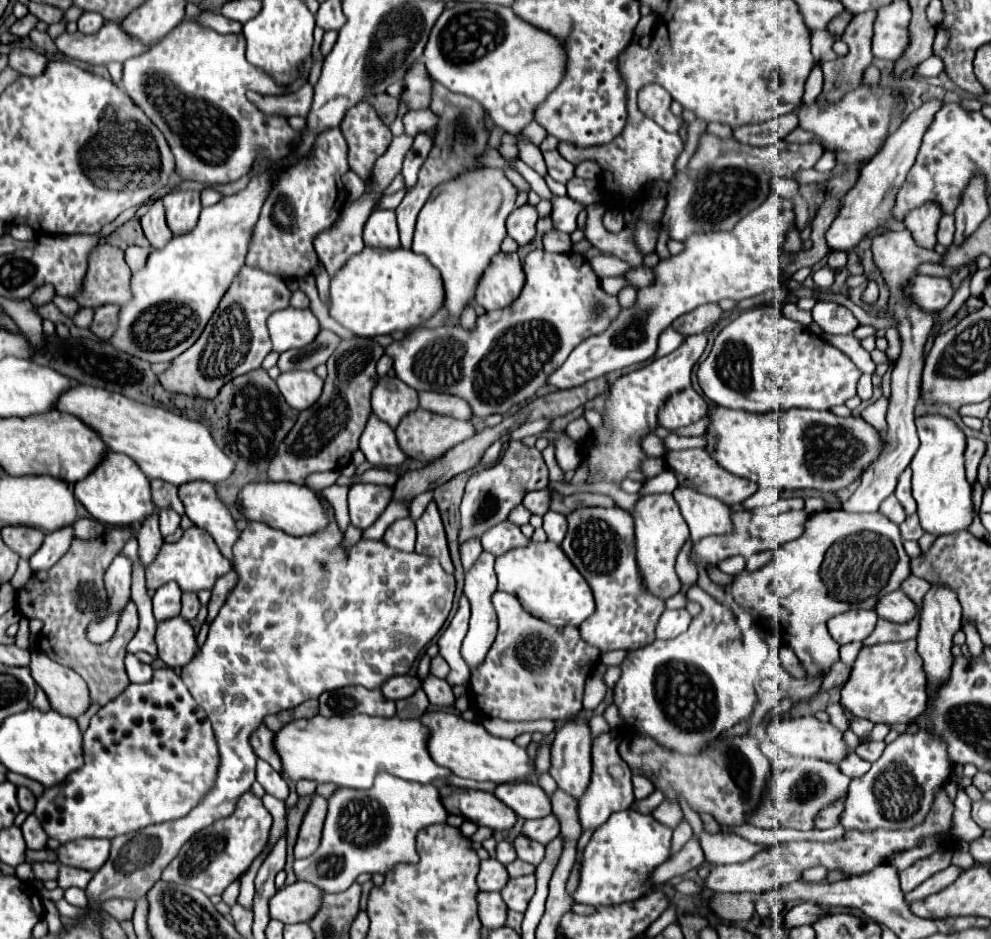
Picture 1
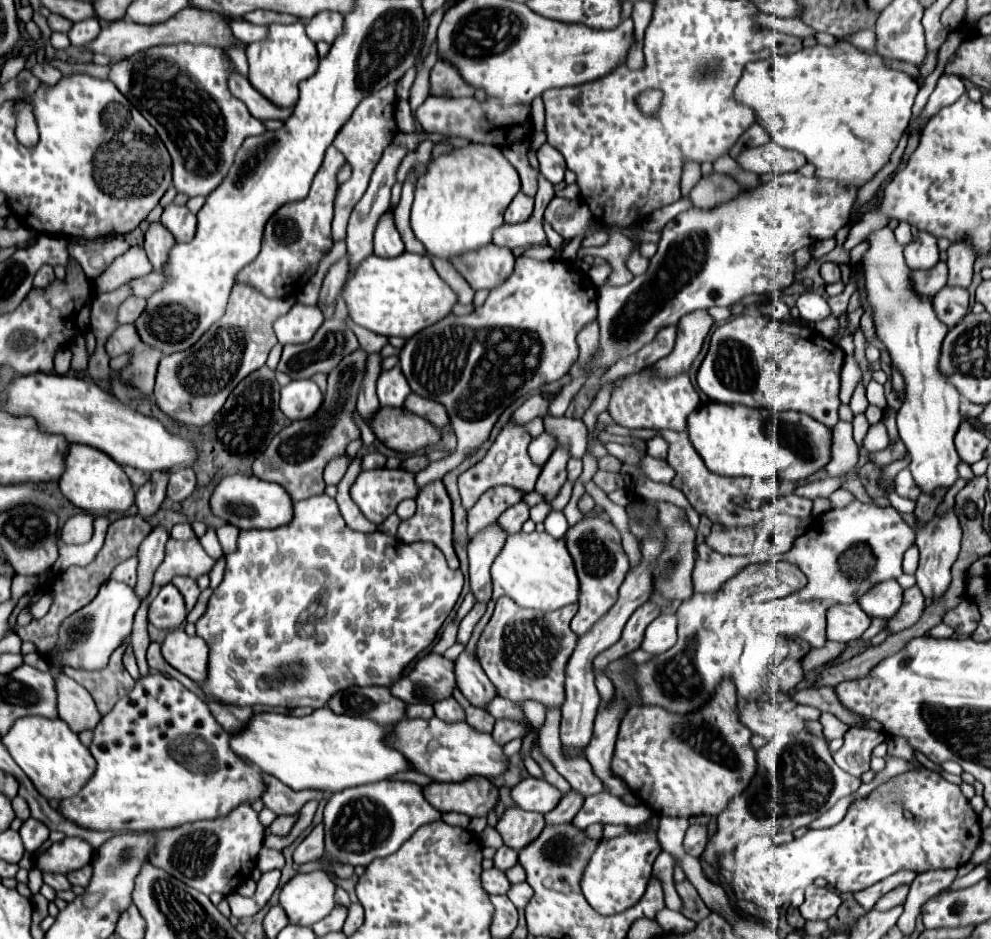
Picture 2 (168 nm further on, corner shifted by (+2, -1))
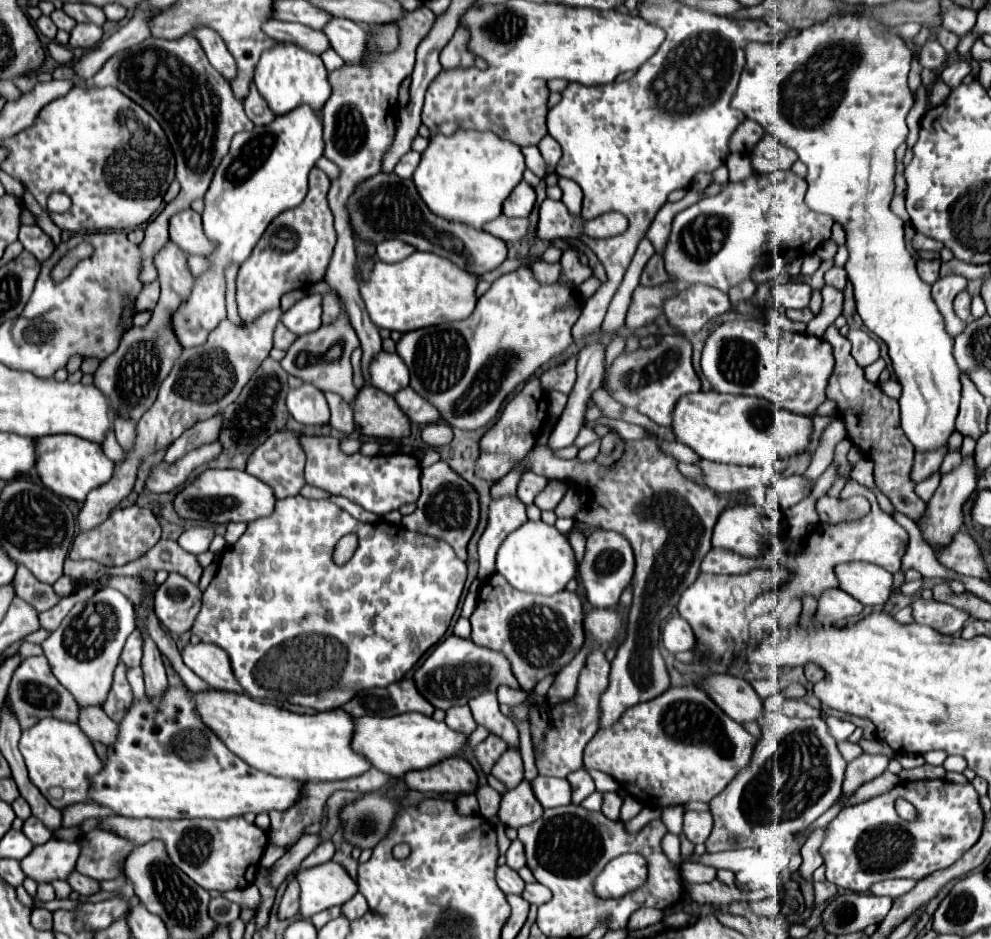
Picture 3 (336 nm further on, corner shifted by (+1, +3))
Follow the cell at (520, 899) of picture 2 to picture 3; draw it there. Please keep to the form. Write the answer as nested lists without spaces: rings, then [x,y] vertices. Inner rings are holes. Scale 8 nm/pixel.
[[[526,884],[526,890],[524,890],[522,898],[526,898],[530,904],[540,906],[540,904],[544,904],[552,898],[552,892],[542,884]]]

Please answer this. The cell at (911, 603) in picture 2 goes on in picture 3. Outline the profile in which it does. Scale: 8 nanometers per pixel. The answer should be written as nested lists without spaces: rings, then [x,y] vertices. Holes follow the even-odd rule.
[[[916,596],[916,600],[912,602],[912,610],[914,610],[914,620],[918,624],[930,626],[932,630],[944,636],[962,630],[964,622],[968,620],[968,614],[964,610],[936,600],[922,600],[920,596]]]

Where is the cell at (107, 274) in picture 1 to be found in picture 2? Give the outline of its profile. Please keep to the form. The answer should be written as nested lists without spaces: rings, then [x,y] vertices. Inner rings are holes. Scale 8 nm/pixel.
[[[151,272],[149,276],[135,278],[135,280],[129,282],[131,294],[139,296],[139,298],[147,298],[149,294],[153,294],[159,288],[159,282],[163,282],[163,276],[159,272]]]

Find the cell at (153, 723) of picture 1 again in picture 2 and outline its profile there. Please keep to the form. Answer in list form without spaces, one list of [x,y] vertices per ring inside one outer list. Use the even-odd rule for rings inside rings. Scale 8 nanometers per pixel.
[[[149,672],[139,678],[131,694],[121,698],[113,710],[99,720],[89,750],[97,762],[95,774],[73,796],[73,802],[67,798],[59,802],[59,814],[85,830],[169,830],[187,822],[229,814],[239,802],[253,802],[265,790],[261,772],[249,768],[229,748],[229,738],[223,734],[223,728],[213,718],[207,704],[181,682],[161,672]]]

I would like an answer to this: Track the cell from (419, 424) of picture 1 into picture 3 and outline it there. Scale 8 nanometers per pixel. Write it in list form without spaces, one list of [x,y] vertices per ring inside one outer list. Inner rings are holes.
[[[364,386],[358,390],[352,402],[352,412],[364,436],[402,438],[410,434],[410,422],[396,406],[394,398],[374,386]]]

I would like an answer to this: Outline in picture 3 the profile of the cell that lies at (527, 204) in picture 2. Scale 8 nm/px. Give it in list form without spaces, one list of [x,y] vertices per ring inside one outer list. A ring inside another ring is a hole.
[[[520,182],[512,194],[508,196],[508,200],[502,204],[502,214],[504,216],[518,216],[518,218],[526,218],[532,212],[532,206],[536,202],[536,194],[534,188],[526,182]]]

